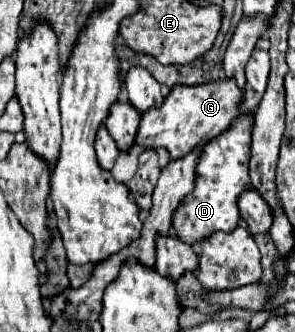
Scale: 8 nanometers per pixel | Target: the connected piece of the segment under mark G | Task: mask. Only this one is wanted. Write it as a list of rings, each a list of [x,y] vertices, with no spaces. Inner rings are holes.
[[[212,80],[198,86],[174,86],[158,110],[146,110],[140,120],[136,144],[144,148],[166,148],[170,156],[182,158],[190,154],[200,142],[208,142],[226,132],[242,114],[242,90],[234,80]]]

